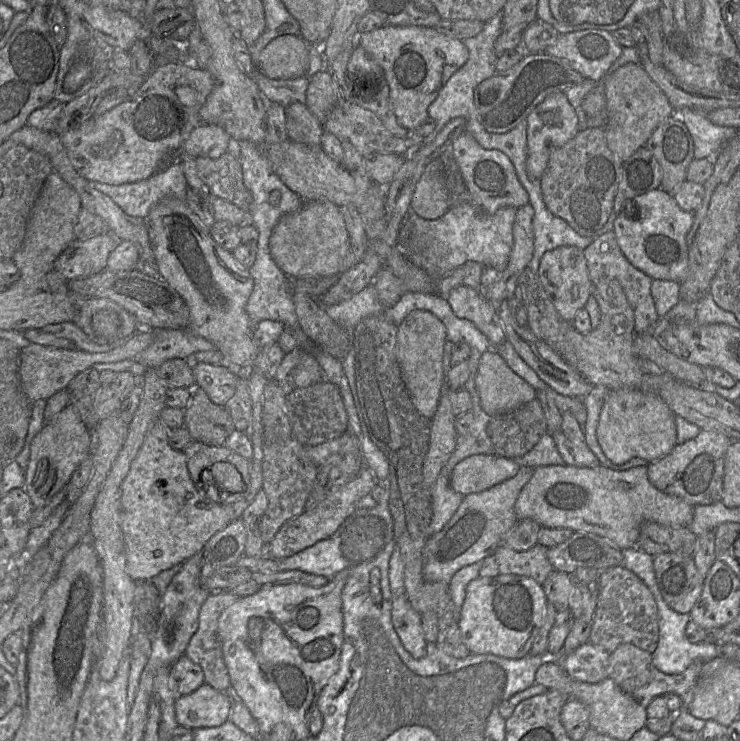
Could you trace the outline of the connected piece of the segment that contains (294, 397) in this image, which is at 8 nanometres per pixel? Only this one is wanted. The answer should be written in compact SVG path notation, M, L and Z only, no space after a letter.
M322 380L286 395L286 408L294 437L304 446L314 446L337 438L348 429L348 414L337 385Z

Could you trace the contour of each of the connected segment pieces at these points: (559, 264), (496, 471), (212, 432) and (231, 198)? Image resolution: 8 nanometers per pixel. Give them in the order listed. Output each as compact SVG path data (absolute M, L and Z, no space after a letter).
M559 246L546 251L541 259L538 276L541 284L560 316L572 322L577 312L585 307L592 294L584 250L576 246Z
M477 454L459 462L450 477L452 489L463 496L478 493L514 477L521 465L495 454Z
M194 386L190 402L184 409L183 426L192 441L210 446L224 445L234 426L225 407L214 404L203 389Z
M226 152L219 158L196 157L197 174L212 197L220 197L243 211L249 209L252 196L243 182L240 160Z

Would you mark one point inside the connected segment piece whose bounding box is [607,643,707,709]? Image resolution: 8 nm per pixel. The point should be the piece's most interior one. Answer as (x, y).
(631, 668)

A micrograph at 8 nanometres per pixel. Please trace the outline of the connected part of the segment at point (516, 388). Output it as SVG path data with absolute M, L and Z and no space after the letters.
M493 347L479 360L476 385L482 407L490 416L515 410L537 397L537 390L514 372Z

